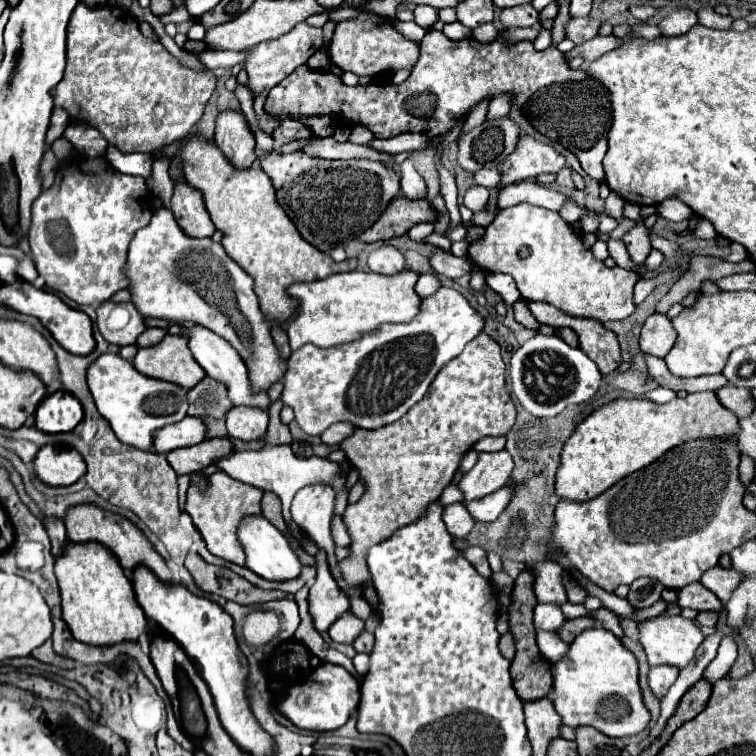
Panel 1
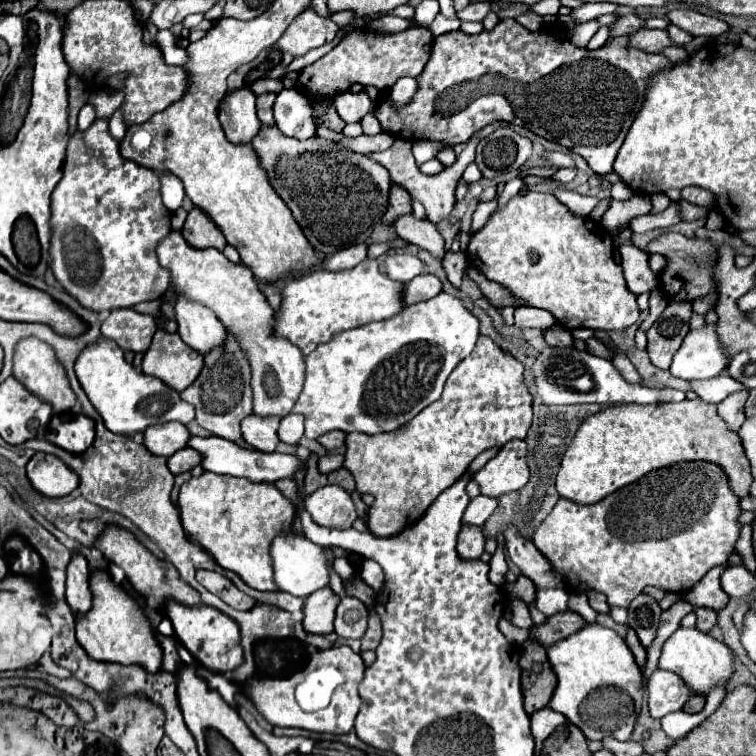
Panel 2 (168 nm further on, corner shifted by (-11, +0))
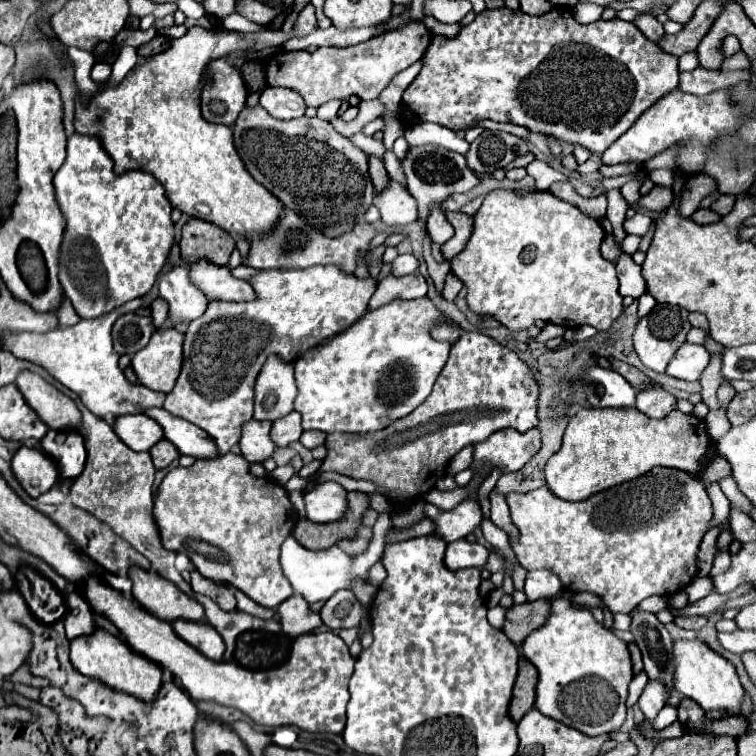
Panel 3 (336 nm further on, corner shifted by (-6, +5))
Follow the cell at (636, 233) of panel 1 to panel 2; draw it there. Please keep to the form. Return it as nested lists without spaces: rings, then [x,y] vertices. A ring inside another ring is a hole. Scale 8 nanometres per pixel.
[[[665,232],[659,238],[651,240],[647,244],[647,252],[659,252],[663,256],[667,256],[667,268],[661,274],[661,288],[667,292],[669,300],[687,300],[693,302],[697,298],[703,298],[705,294],[715,290],[715,284],[711,280],[713,276],[713,262],[711,256],[715,254],[715,246],[709,240],[699,240],[699,238],[687,238],[683,234],[675,234],[675,232]]]

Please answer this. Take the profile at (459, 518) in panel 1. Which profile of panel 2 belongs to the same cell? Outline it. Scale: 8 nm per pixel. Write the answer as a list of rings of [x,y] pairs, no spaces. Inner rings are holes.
[[[461,526],[459,538],[457,538],[457,550],[461,558],[479,558],[483,554],[485,536],[479,526]]]

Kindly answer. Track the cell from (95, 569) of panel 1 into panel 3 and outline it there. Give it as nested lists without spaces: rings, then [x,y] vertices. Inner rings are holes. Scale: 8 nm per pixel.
[[[96,629],[96,633],[92,633],[90,637],[78,637],[70,643],[70,663],[78,673],[100,681],[114,691],[138,697],[146,703],[156,701],[158,689],[162,685],[162,669],[158,665],[148,659],[142,659],[130,647],[126,647],[124,641],[102,629]]]

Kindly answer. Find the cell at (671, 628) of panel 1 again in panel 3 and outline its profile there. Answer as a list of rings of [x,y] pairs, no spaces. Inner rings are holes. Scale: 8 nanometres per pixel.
[[[698,639],[676,641],[674,643],[674,669],[676,669],[676,679],[674,679],[676,689],[684,697],[696,701],[704,711],[726,711],[728,715],[740,715],[744,689],[738,681],[736,669],[730,661],[714,653],[708,645],[704,645]]]

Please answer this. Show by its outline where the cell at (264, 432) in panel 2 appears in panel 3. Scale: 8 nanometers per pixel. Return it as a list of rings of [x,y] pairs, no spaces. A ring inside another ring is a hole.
[[[248,421],[242,427],[242,439],[240,439],[240,449],[242,457],[248,463],[262,463],[272,457],[276,445],[270,439],[270,421]]]

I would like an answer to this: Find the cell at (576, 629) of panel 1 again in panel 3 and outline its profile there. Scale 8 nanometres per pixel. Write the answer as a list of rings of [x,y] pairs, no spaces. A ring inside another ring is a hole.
[[[542,599],[542,601],[526,601],[522,605],[512,605],[506,611],[506,621],[502,631],[506,633],[506,637],[520,645],[522,639],[526,639],[526,635],[530,635],[534,629],[538,629],[550,613],[550,601]]]

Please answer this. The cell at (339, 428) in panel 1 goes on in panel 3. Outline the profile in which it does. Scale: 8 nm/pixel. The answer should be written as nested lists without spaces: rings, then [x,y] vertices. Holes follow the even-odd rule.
[[[304,431],[300,437],[300,443],[306,449],[314,449],[318,445],[324,445],[324,441],[326,441],[326,433],[322,433],[322,431]]]

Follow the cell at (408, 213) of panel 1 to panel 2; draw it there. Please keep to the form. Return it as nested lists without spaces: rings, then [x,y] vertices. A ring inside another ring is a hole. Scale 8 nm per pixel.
[[[391,186],[391,196],[389,196],[389,208],[387,214],[383,216],[383,224],[393,226],[395,218],[399,218],[401,214],[411,214],[413,206],[411,206],[411,196],[407,190],[403,190],[401,186]]]

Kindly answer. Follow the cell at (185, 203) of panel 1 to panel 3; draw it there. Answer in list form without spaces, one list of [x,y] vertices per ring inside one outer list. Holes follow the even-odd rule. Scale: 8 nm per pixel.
[[[190,219],[182,227],[182,261],[184,263],[196,263],[206,259],[208,263],[216,265],[228,265],[228,259],[236,247],[236,241],[230,233],[224,229],[218,229],[216,225],[210,225],[202,219]]]

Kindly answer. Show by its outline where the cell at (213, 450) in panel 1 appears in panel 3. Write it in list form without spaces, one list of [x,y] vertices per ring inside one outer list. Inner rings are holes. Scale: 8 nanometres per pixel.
[[[160,439],[152,449],[150,449],[150,457],[152,457],[152,463],[156,469],[162,469],[162,467],[168,467],[170,461],[174,461],[178,457],[178,449],[166,441],[166,439]]]

